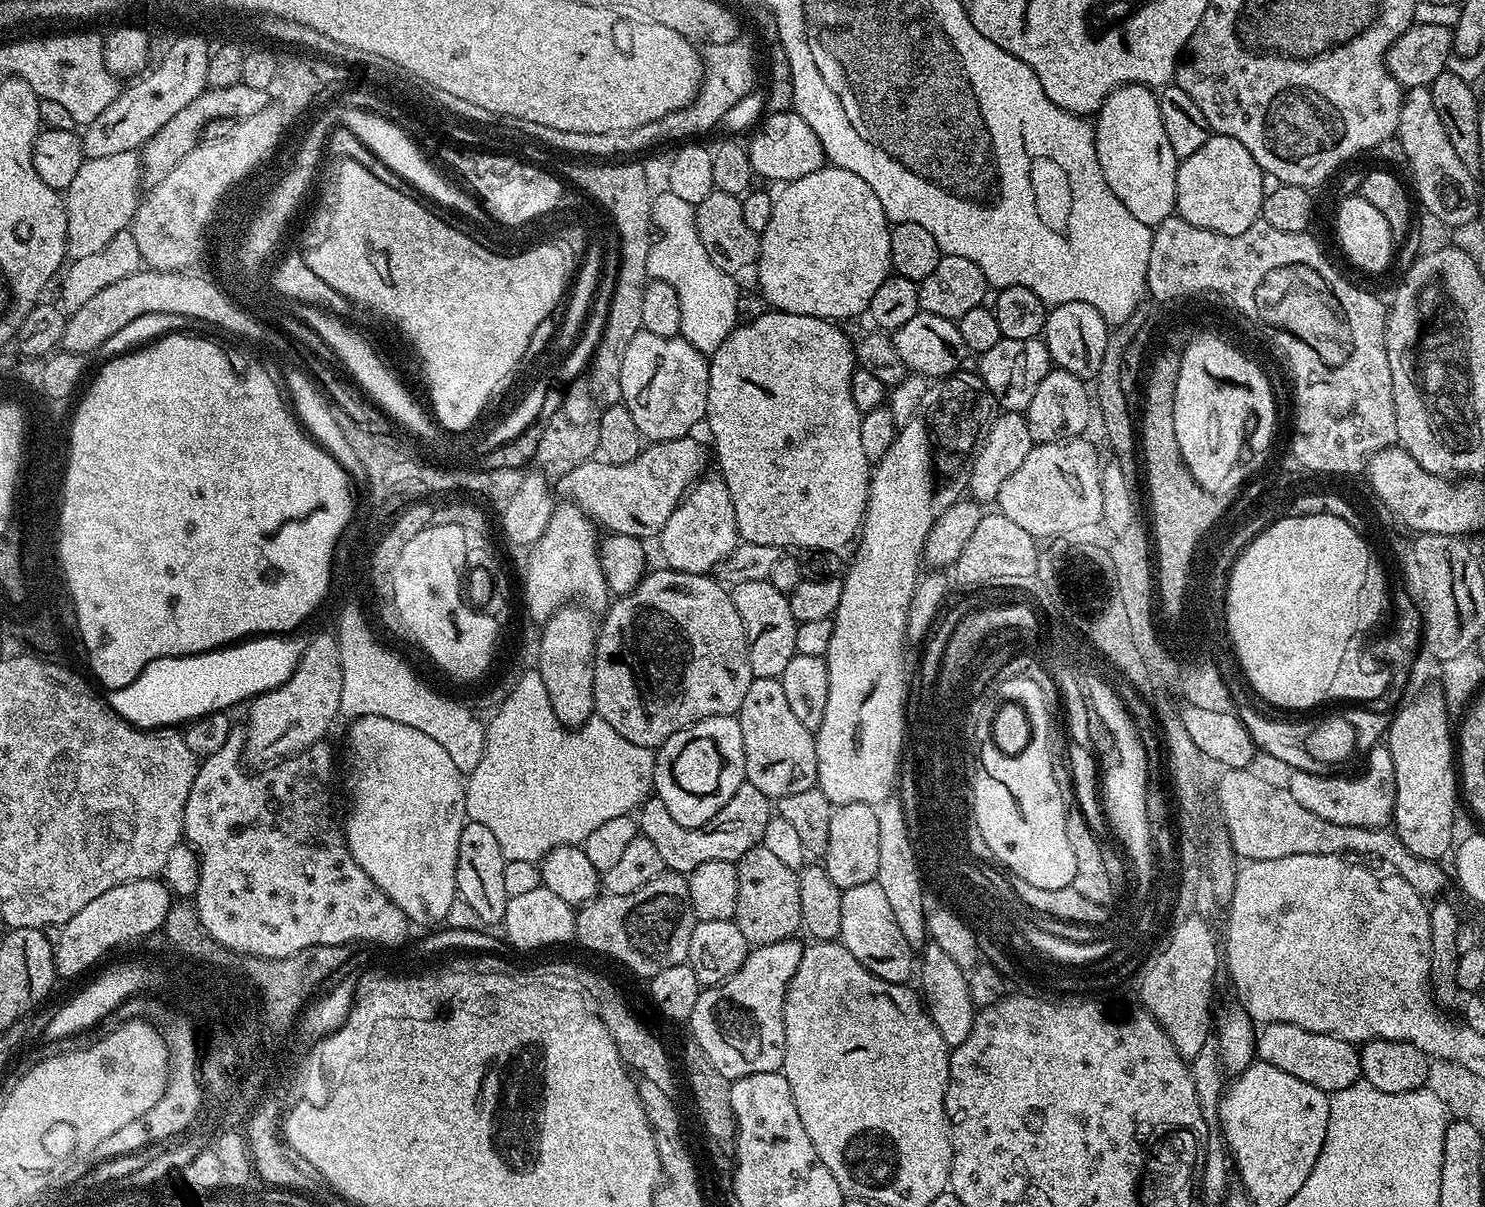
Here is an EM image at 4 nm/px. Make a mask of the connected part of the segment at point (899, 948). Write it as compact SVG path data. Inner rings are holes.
M875 880L862 882L862 886L850 886L843 889L840 897L842 898L842 922L840 923L839 943L844 944L846 950L850 950L850 954L854 954L854 958L858 958L858 962L862 962L862 966L866 966L866 970L870 970L870 974L874 974L886 982L908 984L911 976L912 979L914 976L914 960L912 964L914 946L910 942L906 942L906 937L898 927L898 918L894 918L894 910L890 910L890 901L882 891L882 886Z

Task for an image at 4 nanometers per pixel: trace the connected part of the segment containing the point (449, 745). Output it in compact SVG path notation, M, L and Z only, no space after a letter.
M342 607L338 612L340 632L338 639L341 652L342 694L341 717L377 716L390 718L390 722L402 722L402 726L414 726L429 738L434 738L442 750L450 754L454 766L462 774L470 773L482 758L485 725L475 716L471 707L459 704L432 688L427 688L412 673L412 668L404 660L399 660L388 648L376 641L374 633L368 629L365 613L346 612Z

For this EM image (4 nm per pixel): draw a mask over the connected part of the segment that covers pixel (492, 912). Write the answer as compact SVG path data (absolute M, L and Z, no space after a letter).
M468 820L462 830L462 838L458 838L458 862L456 863L456 891L459 899L470 902L470 906L474 906L475 913L478 914L481 925L487 924L499 925L503 921L506 914L506 906L508 905L508 895L506 894L506 886L502 879L502 870L504 869L504 855L502 854L502 846L498 846L498 842L494 839L494 834L487 826L482 826L482 822L474 822Z

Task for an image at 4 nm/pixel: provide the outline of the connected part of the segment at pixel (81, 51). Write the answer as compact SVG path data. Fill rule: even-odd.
M64 32L61 36L44 36L41 40L20 38L15 41L20 48L20 52L16 52L16 60L4 68L22 69L19 79L27 82L41 100L59 102L65 110L74 114L77 125L87 126L98 114L102 114L118 95L117 77L113 76L104 61L104 41L105 37L96 32Z

